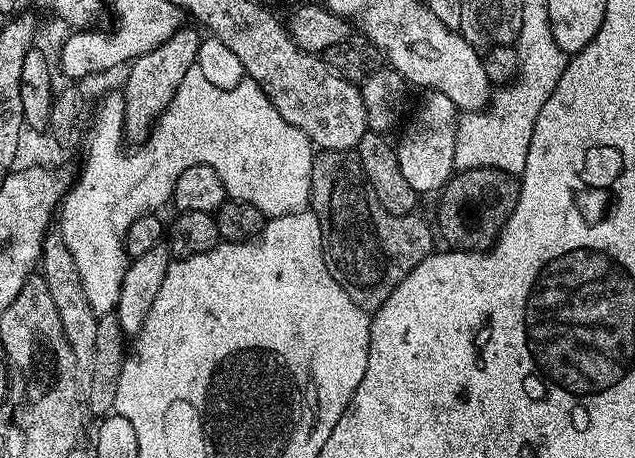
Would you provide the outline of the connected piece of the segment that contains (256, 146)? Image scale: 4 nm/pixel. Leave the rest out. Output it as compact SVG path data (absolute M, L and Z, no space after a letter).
M188 69L171 99L171 103L153 123L149 136L128 153L121 146L125 135L125 99L120 92L109 93L93 109L93 122L85 137L85 166L81 174L68 186L68 192L59 206L61 229L59 235L75 259L87 303L93 312L109 315L116 310L119 291L123 287L123 275L127 264L125 232L136 217L145 213L157 213L170 204L173 184L187 171L187 167L209 165L219 175L226 194L232 200L251 203L266 218L282 217L304 210L311 195L311 167L315 146L299 127L287 123L283 115L269 102L266 93L255 81L242 79L235 87L220 89L211 87L203 79L203 71Z

